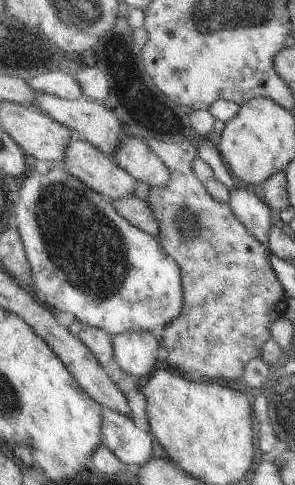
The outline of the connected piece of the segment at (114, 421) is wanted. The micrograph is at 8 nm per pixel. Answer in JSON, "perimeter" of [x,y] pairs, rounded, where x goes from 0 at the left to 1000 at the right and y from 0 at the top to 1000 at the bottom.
{"perimeter":[[[346,841],[342,897],[356,918],[437,963],[478,967],[522,942],[525,907],[515,897],[468,885],[444,860]]]}

